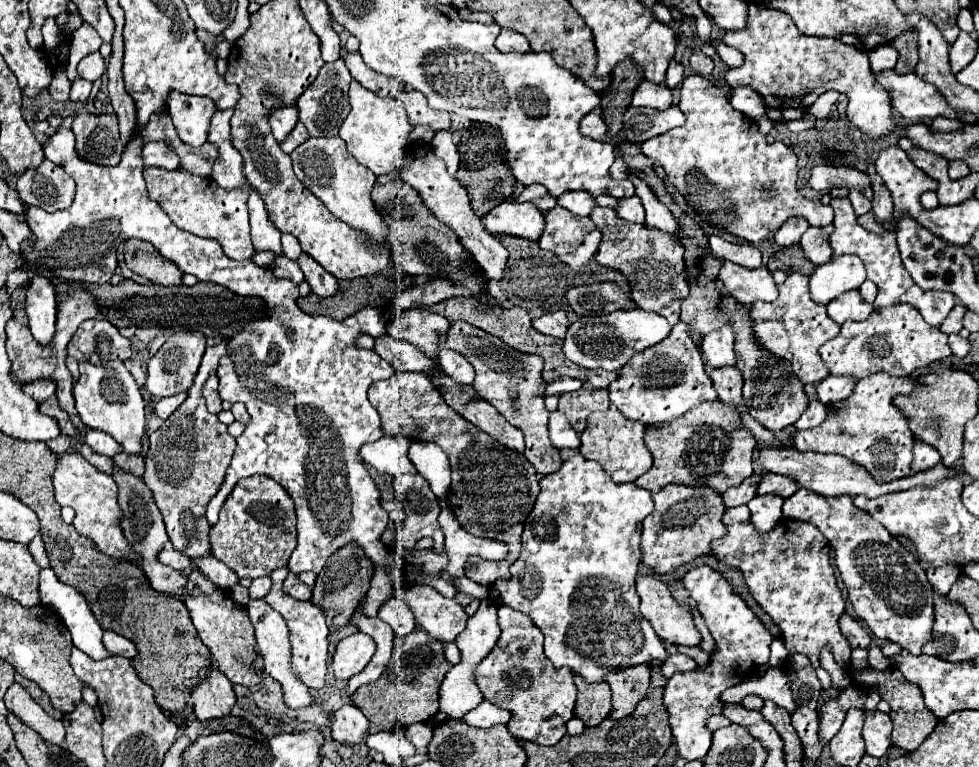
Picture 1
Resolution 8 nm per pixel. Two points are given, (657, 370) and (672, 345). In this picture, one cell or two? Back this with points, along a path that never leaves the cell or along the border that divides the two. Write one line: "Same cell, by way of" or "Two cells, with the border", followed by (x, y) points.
Same cell, by way of (671, 360)

